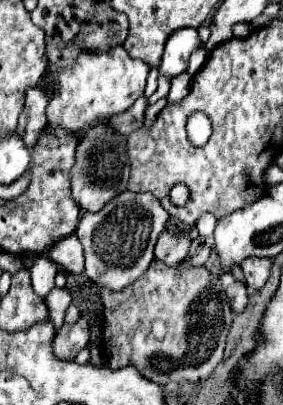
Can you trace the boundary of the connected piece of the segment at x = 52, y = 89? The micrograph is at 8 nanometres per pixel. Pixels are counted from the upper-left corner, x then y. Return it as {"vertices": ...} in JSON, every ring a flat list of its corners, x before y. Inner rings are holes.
{"vertices":[[112,46,108,52,82,50,72,66,60,72,44,72,40,78,38,86,48,96,48,122,72,132,82,132,100,120,122,114,144,96,148,72,150,68,142,60,130,58,124,46]]}

